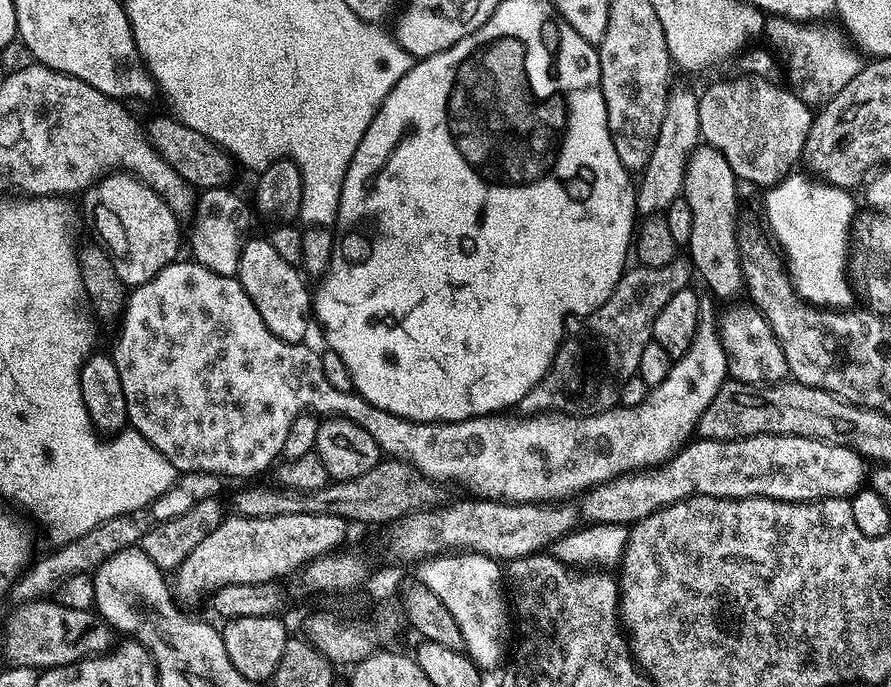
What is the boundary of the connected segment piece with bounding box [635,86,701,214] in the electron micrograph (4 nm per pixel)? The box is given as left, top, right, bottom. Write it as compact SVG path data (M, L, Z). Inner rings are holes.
M669 87L666 114L662 118L662 130L658 130L658 142L644 167L642 179L636 193L636 210L640 214L654 214L670 206L670 202L681 199L684 191L684 170L688 155L701 139L698 106L700 97L697 89Z

